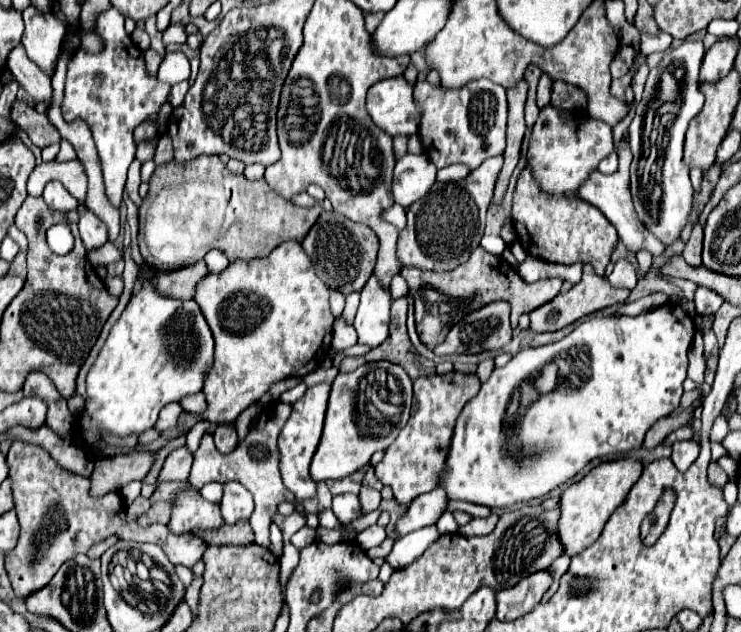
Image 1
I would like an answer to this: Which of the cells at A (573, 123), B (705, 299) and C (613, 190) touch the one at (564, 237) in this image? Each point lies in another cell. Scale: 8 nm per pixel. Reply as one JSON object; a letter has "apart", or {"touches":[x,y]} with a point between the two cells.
{"A":{"touches":[542,188]},"B":"apart","C":{"touches":[601,212]}}

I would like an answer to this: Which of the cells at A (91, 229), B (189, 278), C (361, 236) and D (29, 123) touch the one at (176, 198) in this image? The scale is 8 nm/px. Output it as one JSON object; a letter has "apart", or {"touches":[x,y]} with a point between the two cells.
{"A":"apart","B":{"touches":[178,269]},"C":{"touches":[311,227]},"D":"apart"}

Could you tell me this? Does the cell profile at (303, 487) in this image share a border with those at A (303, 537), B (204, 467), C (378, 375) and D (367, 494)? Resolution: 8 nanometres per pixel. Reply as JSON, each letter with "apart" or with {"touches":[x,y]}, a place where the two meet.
{"A":"apart","B":{"touches":[279,456]},"C":{"touches":[320,437]},"D":"apart"}

